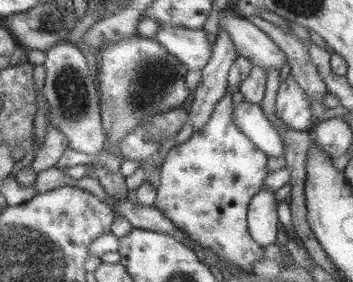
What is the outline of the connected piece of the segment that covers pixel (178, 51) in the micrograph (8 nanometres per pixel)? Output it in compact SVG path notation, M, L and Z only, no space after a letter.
M160 24L156 41L187 70L202 69L212 53L212 44L206 40L205 33L204 29Z

